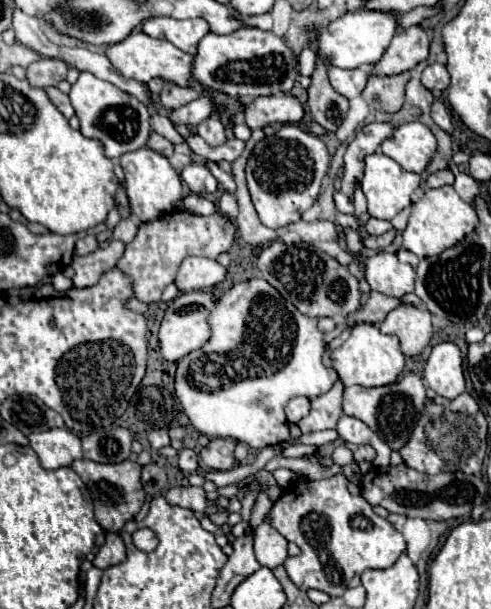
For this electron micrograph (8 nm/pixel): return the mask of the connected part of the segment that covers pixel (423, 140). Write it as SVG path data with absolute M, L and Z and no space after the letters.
M407 122L399 126L393 136L383 140L381 150L403 170L421 174L437 150L437 140L425 124Z

